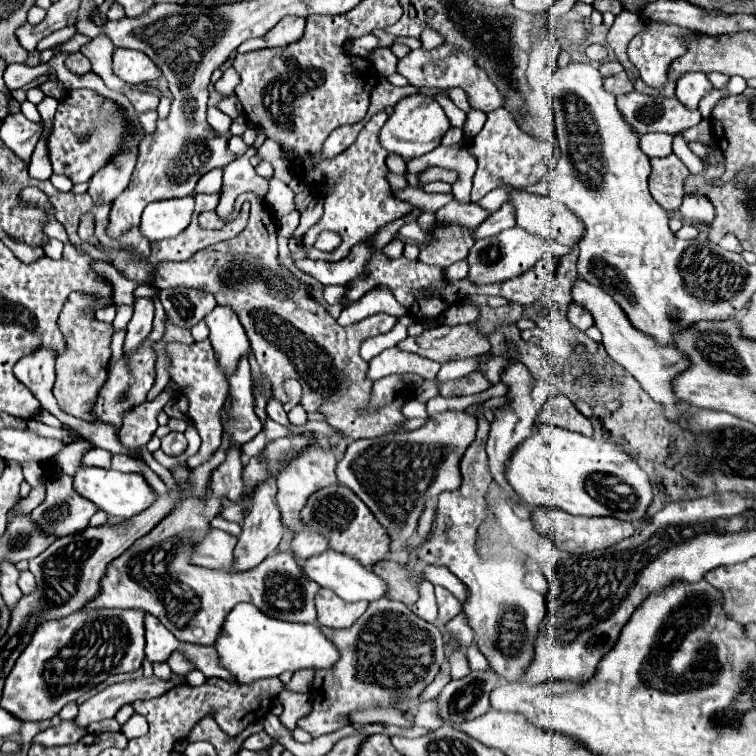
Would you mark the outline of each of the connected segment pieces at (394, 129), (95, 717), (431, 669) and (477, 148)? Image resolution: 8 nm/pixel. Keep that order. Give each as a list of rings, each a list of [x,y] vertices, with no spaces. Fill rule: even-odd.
[[[407,96],[403,98],[397,106],[395,112],[389,116],[389,120],[385,122],[385,126],[379,132],[379,144],[389,152],[389,154],[399,154],[407,160],[415,158],[415,156],[423,156],[427,152],[431,152],[435,146],[439,146],[443,134],[451,128],[447,114],[443,112],[443,108],[435,102],[435,98],[431,96]]]
[[[151,676],[151,678],[135,678],[107,686],[105,690],[91,696],[78,707],[77,716],[73,722],[77,726],[85,728],[91,722],[101,722],[105,718],[113,718],[123,704],[133,704],[139,698],[145,700],[145,698],[161,696],[163,692],[167,692],[169,688],[173,688],[181,682],[185,682],[183,676],[173,676],[169,682],[159,680],[157,676]]]
[[[381,598],[371,602],[367,612],[345,630],[319,628],[337,646],[341,656],[331,668],[315,670],[311,686],[313,710],[297,720],[297,728],[307,730],[313,738],[347,726],[349,714],[355,710],[395,708],[399,702],[419,698],[445,662],[445,642],[439,628],[397,602],[385,604],[385,612]]]
[[[497,108],[487,114],[487,122],[483,130],[473,138],[469,150],[479,162],[477,172],[473,176],[471,202],[481,200],[487,192],[497,188],[499,182],[507,182],[511,186],[521,188],[537,184],[551,168],[551,156],[553,156],[553,150],[547,148],[547,144],[537,142],[535,138],[529,140],[529,136],[521,132],[521,128],[513,122],[509,112],[505,112],[505,108]]]

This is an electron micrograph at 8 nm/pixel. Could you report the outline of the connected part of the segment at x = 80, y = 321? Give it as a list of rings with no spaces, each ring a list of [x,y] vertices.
[[[75,294],[75,298],[69,298],[61,310],[61,332],[67,340],[67,352],[57,358],[57,380],[53,386],[53,396],[57,398],[63,412],[93,422],[93,406],[108,376],[113,326],[95,318],[95,296]]]

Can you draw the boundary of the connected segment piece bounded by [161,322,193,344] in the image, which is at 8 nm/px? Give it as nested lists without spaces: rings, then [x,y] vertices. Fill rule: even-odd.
[[[167,322],[167,334],[164,334],[161,340],[193,344],[193,338],[191,338],[191,332],[189,330],[185,330],[185,328],[173,328],[169,322]]]

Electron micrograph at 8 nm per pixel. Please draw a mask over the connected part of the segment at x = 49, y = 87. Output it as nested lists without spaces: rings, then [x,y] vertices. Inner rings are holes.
[[[47,80],[47,82],[43,82],[43,84],[39,86],[39,90],[41,90],[43,94],[47,94],[47,96],[57,98],[57,100],[61,100],[61,98],[67,94],[65,86],[63,86],[59,80]]]

